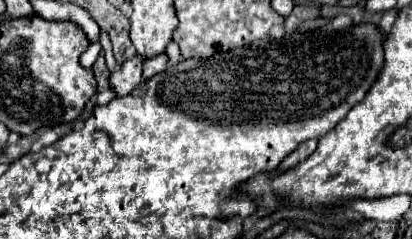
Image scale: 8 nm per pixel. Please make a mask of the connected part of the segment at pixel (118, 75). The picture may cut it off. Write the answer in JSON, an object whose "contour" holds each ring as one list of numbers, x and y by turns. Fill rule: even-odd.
{"contour":[[136,54,136,56,132,56,130,60,126,60,126,62,120,66,120,70,112,72,110,84,112,84,112,88,116,90,116,96,126,96,126,94,130,94,130,92,140,84,144,60,146,60,144,56]]}

